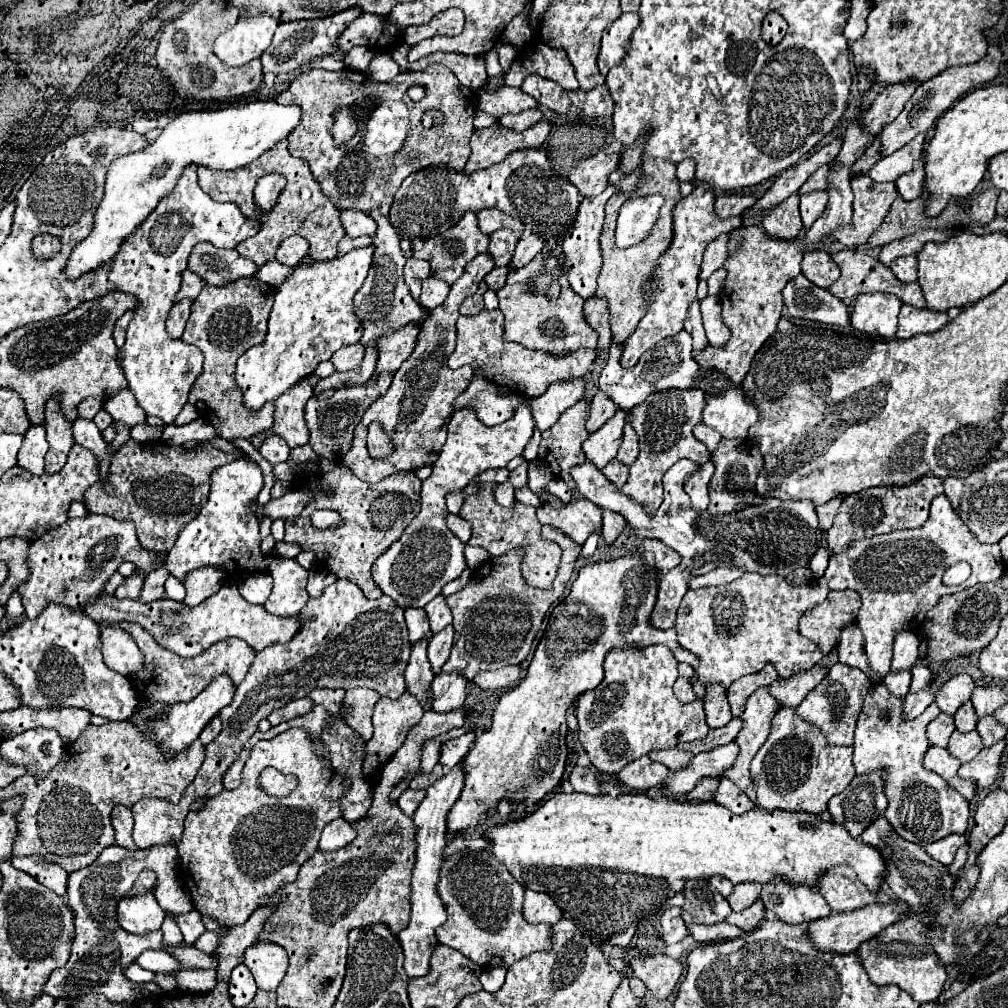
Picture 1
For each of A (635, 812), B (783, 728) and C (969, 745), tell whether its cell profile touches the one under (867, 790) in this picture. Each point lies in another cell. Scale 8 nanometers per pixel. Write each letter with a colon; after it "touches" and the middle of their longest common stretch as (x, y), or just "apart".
A: touches (844, 827)
B: touches (839, 793)
C: apart

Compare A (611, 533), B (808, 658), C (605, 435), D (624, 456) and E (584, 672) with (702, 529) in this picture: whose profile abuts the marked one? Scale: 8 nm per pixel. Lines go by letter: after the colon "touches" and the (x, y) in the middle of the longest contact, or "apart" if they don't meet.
A: touches (618, 513)
B: touches (764, 574)
C: touches (594, 465)
D: apart
E: touches (654, 605)

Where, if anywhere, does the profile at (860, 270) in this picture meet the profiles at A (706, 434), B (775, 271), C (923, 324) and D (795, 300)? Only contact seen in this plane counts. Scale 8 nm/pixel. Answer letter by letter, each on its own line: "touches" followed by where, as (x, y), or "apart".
A: apart
B: apart
C: touches (913, 305)
D: touches (836, 296)

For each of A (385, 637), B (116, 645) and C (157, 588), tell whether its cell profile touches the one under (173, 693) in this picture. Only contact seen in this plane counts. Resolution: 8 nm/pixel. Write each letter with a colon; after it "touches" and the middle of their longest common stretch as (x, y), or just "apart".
A: touches (248, 670)
B: touches (137, 646)
C: apart

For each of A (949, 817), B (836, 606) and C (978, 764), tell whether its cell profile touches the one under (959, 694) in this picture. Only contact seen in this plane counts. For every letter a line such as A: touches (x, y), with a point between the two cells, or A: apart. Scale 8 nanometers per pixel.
A: touches (938, 706)
B: apart
C: apart

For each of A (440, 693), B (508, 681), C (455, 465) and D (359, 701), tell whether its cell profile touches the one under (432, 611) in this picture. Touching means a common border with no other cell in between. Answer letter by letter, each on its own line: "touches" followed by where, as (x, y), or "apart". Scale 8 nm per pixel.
A: apart
B: apart
C: touches (432, 598)
D: apart

